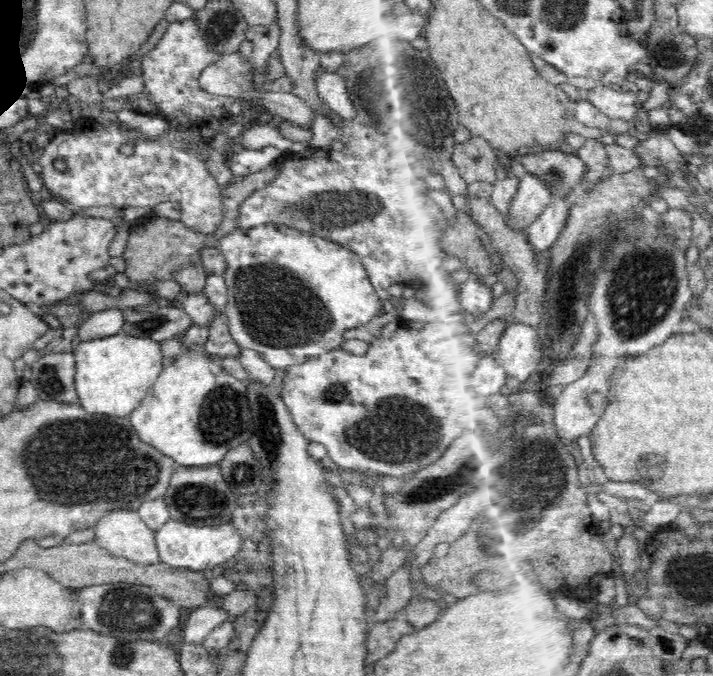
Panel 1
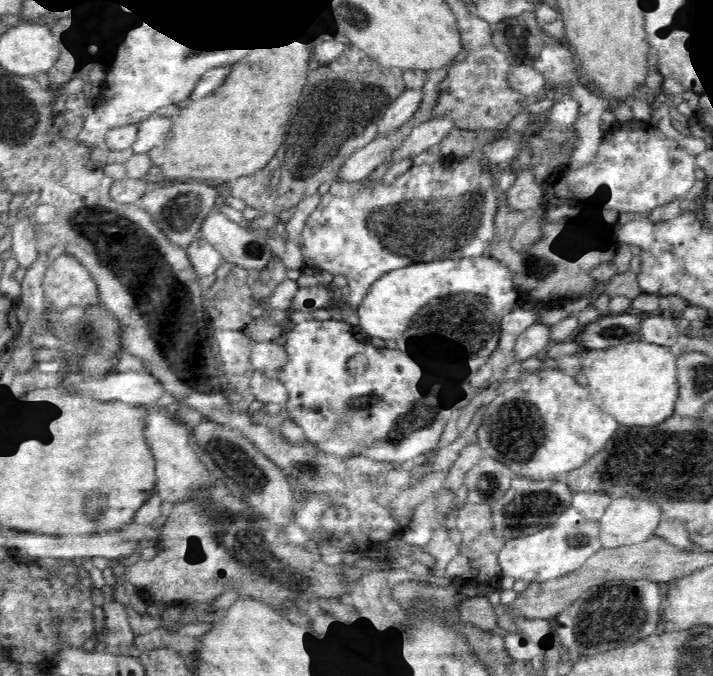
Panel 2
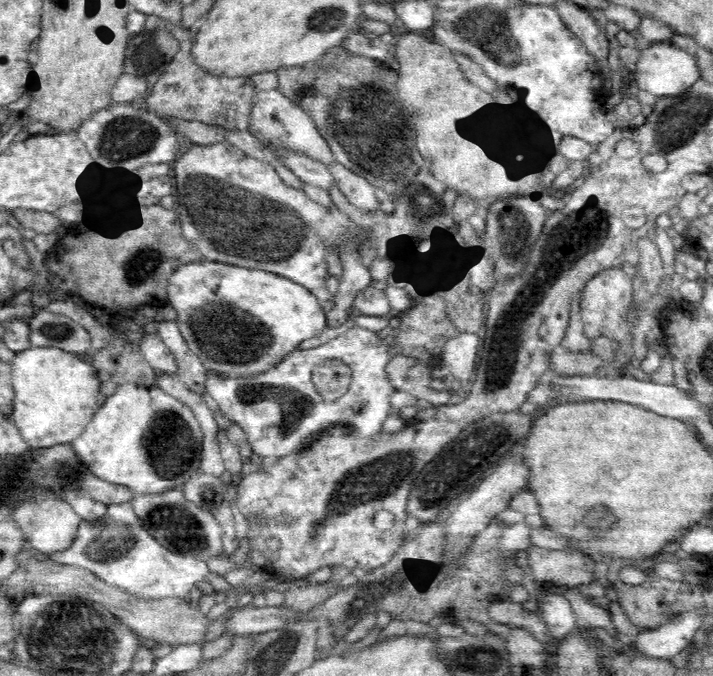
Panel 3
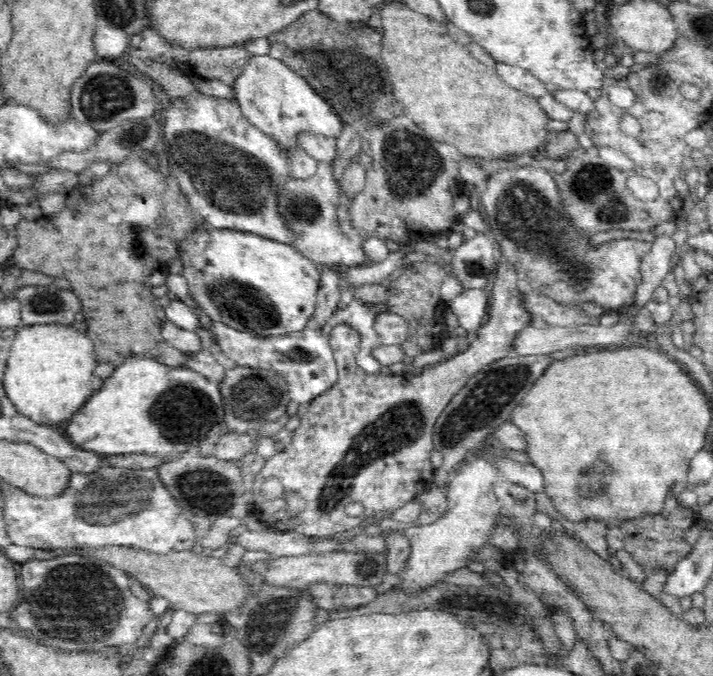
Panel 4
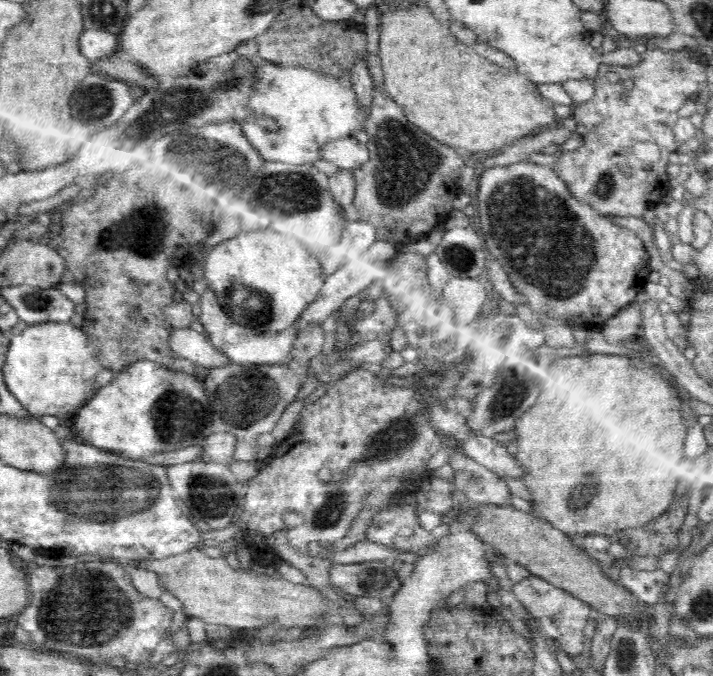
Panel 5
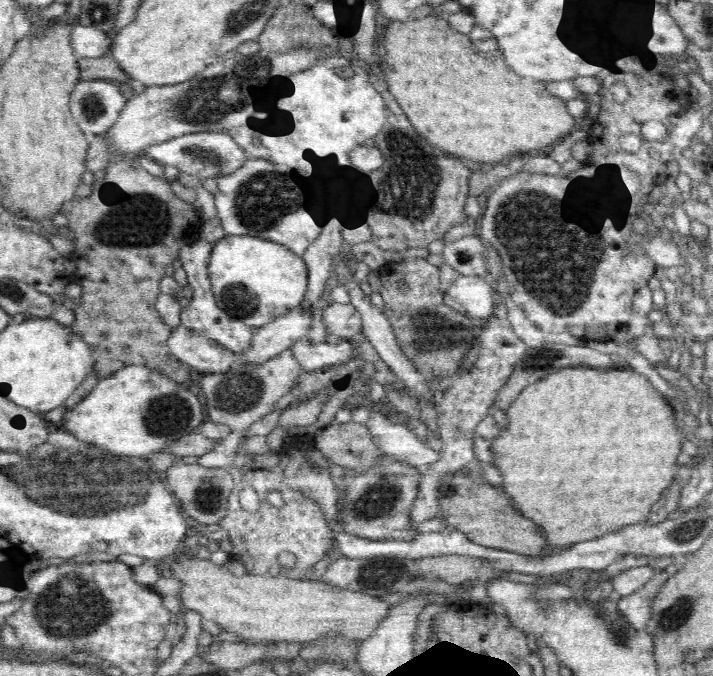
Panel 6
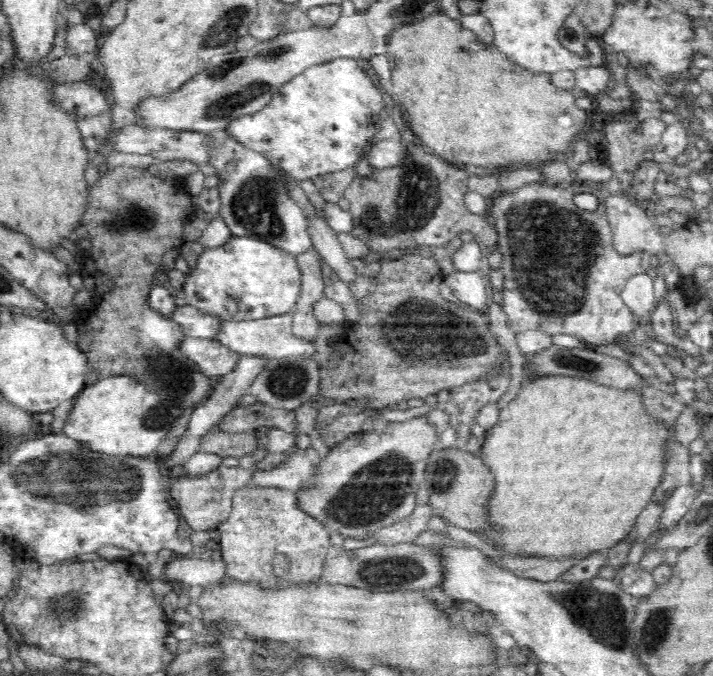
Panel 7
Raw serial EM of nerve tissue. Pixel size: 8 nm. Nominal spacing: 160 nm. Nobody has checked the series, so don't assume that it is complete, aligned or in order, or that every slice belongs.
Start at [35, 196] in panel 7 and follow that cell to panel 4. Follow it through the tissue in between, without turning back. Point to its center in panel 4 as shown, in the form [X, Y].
[52, 43]

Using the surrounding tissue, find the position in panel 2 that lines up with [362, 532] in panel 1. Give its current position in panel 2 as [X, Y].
[376, 538]

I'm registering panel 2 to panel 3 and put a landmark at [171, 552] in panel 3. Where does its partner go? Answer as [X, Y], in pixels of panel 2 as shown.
[520, 538]

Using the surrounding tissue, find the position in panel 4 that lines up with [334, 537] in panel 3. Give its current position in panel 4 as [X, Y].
[357, 489]

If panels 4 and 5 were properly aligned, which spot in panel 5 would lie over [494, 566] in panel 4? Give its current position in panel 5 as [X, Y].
[492, 574]

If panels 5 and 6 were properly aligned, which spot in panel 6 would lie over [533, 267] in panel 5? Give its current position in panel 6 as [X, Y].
[539, 270]

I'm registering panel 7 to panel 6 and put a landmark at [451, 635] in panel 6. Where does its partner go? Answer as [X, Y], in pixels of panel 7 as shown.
[451, 635]

